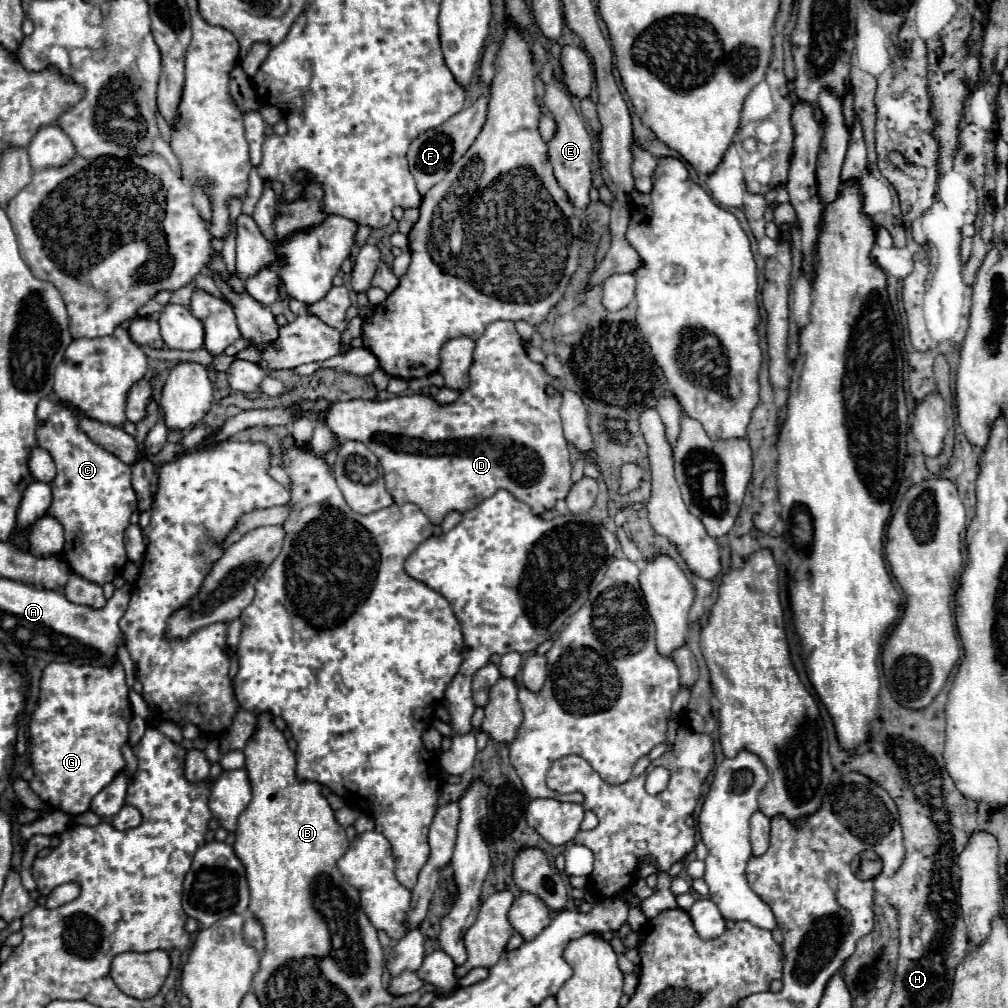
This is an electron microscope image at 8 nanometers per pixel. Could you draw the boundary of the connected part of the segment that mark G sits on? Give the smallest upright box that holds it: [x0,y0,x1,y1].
[30,663,132,815]

